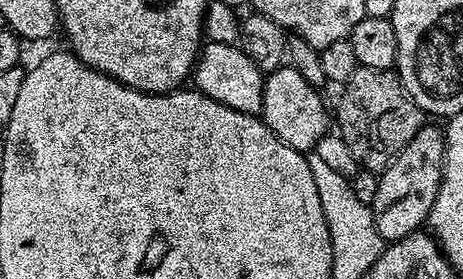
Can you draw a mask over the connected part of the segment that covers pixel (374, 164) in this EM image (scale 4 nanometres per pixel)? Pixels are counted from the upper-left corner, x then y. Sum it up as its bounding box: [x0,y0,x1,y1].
[334,67,426,171]

